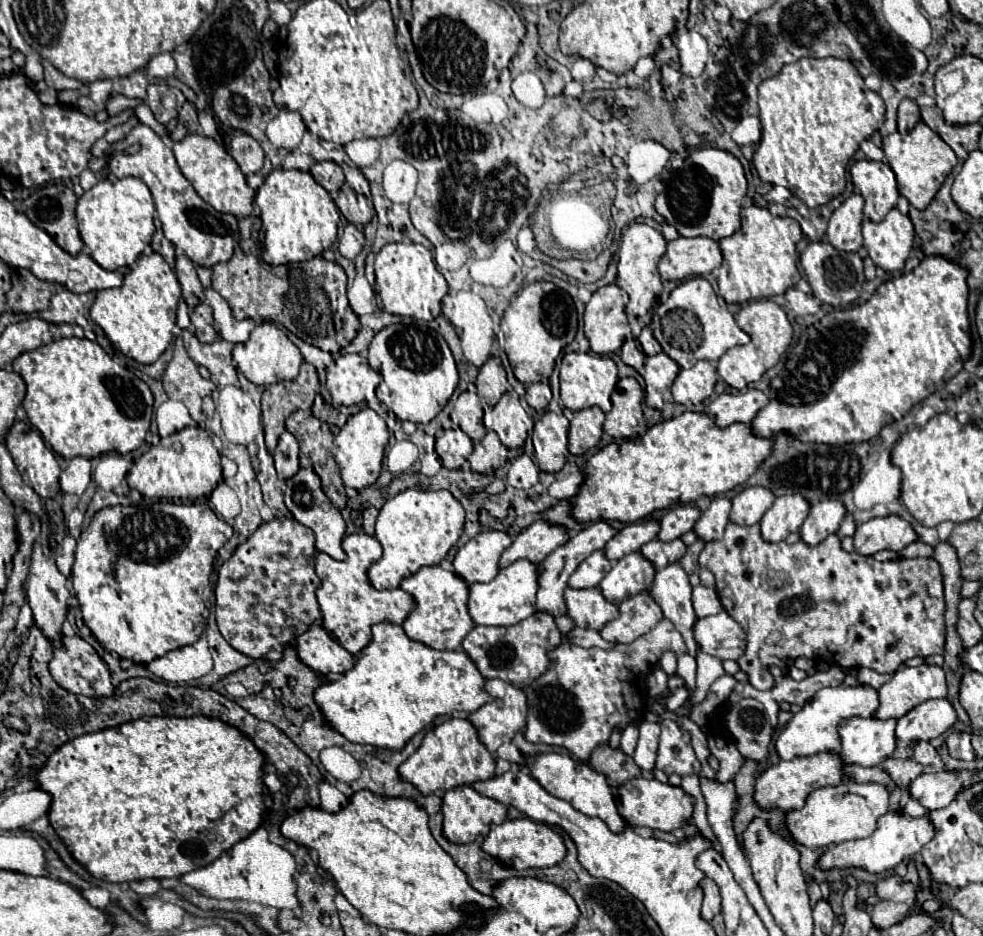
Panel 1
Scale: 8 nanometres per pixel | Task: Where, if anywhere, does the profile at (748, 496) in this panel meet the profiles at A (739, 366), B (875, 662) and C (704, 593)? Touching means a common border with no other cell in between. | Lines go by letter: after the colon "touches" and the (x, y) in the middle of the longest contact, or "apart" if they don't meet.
A: apart
B: touches (743, 525)
C: apart

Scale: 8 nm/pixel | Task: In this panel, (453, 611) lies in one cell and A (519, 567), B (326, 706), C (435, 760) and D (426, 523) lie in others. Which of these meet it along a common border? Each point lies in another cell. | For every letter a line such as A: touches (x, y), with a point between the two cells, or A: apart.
A: touches (467, 608)
B: touches (425, 644)
C: apart
D: touches (418, 570)

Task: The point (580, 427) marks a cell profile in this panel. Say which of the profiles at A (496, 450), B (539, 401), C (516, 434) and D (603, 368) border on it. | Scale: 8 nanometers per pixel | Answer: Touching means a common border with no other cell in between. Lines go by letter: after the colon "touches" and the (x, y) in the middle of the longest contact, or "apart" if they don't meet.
A: apart
B: apart
C: apart
D: touches (592, 406)

